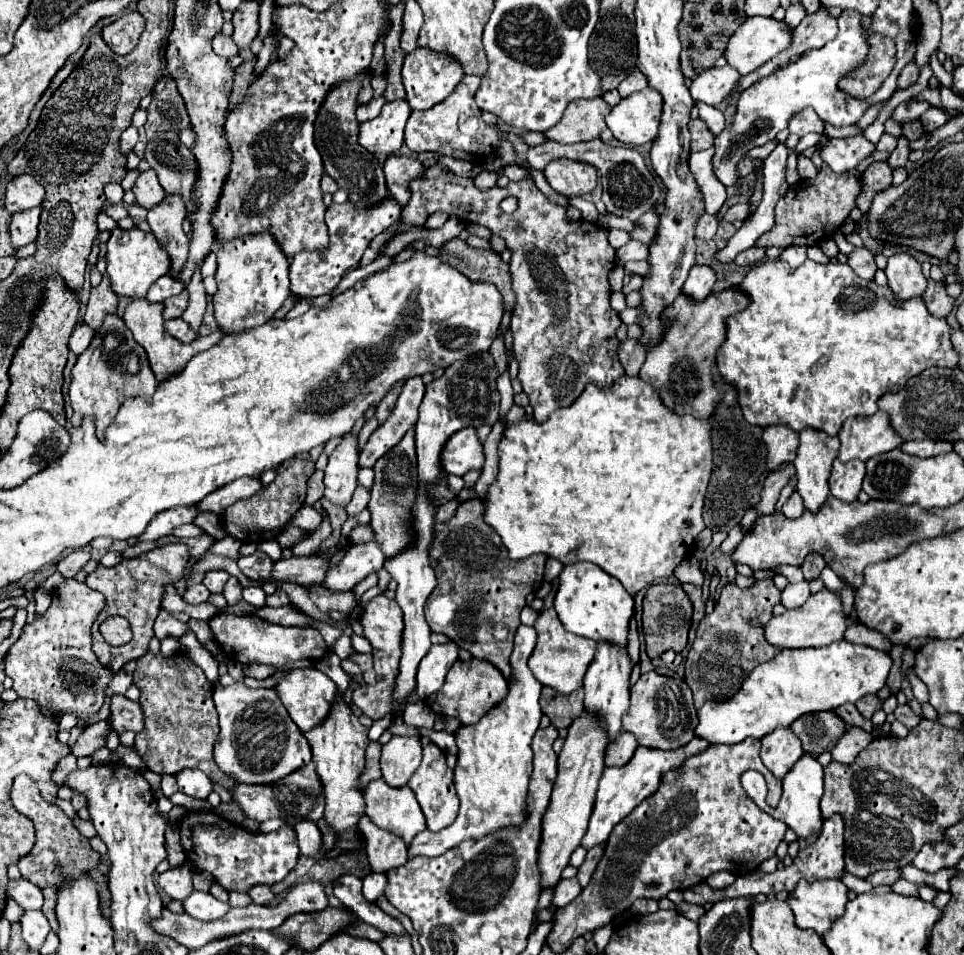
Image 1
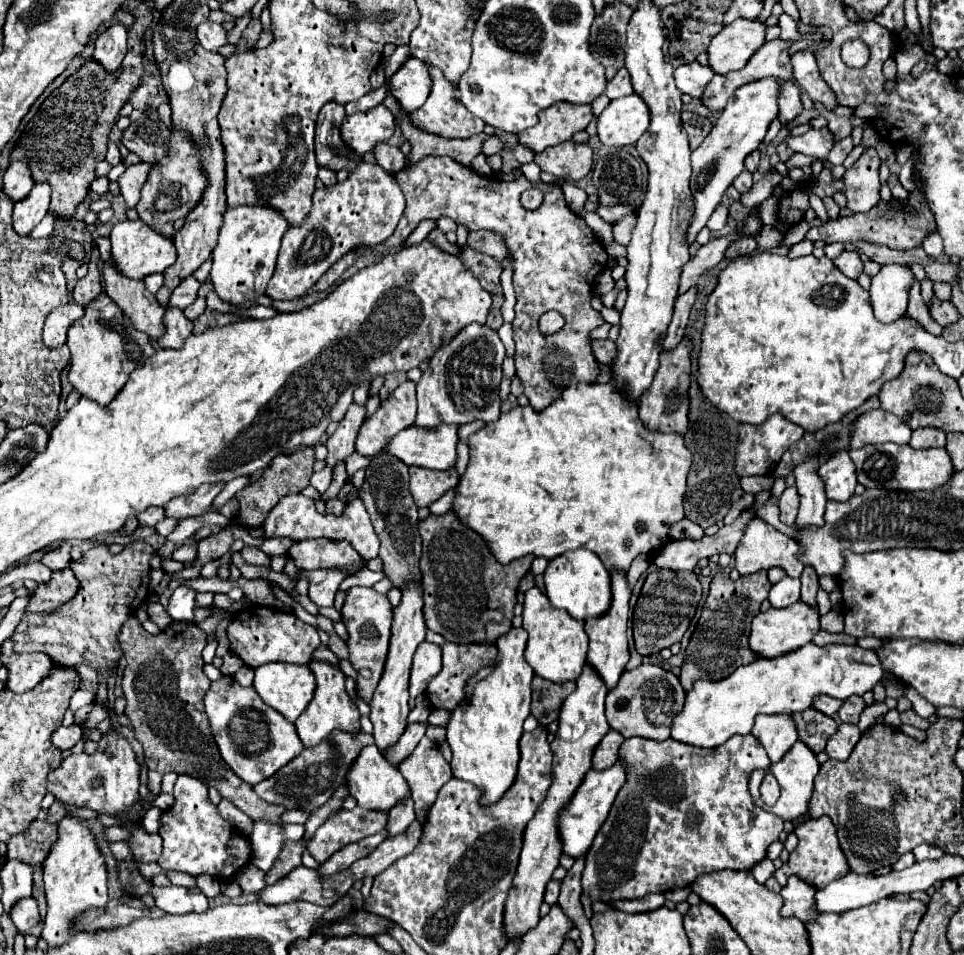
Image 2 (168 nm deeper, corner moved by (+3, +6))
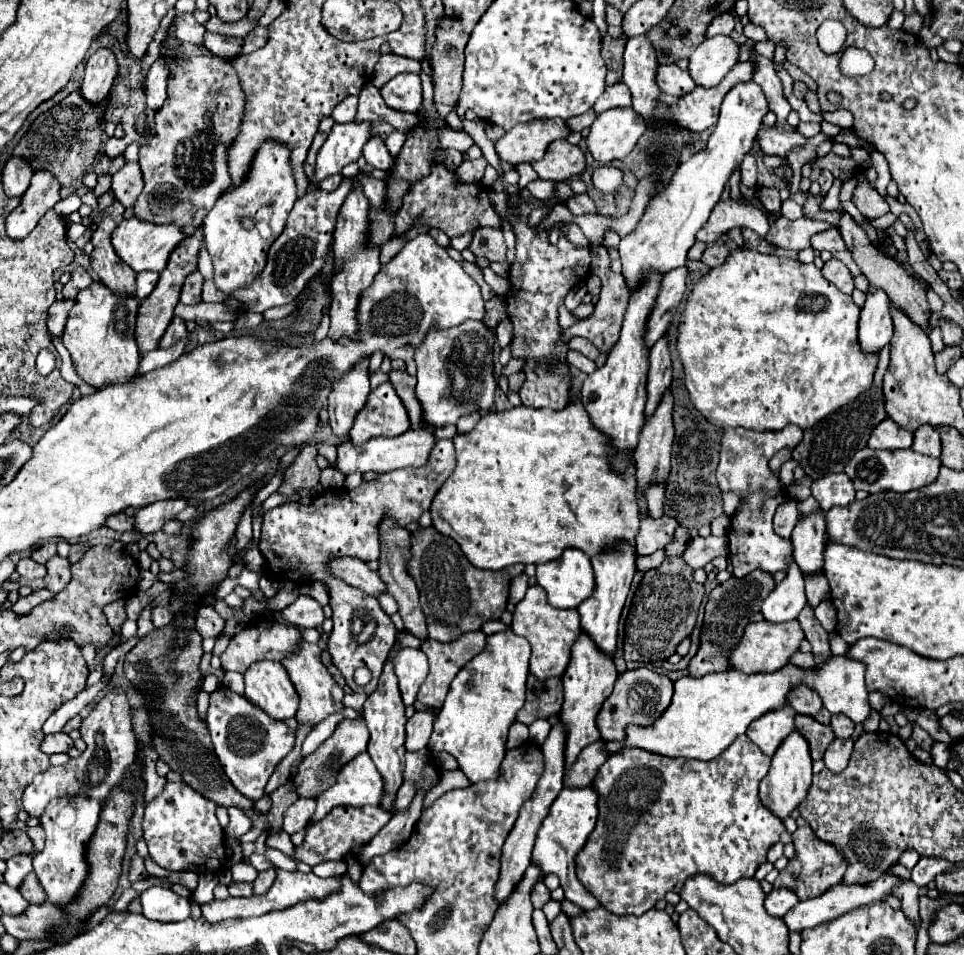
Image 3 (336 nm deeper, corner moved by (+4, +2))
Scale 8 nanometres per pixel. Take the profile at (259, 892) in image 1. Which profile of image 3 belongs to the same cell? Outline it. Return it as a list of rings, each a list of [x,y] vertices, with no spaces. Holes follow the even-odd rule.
[[[234,882],[228,886],[230,896],[252,896],[252,884],[250,882]]]

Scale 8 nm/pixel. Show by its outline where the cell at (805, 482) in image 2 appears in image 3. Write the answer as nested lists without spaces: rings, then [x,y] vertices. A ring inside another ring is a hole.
[[[816,510],[812,514],[802,514],[796,528],[792,530],[794,562],[802,572],[822,570],[824,546],[826,546],[826,512]]]

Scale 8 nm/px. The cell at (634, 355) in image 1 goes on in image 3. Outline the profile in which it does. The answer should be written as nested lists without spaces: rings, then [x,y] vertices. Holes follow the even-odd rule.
[[[572,338],[570,348],[582,352],[582,354],[584,354],[586,358],[590,358],[590,360],[596,360],[596,358],[600,356],[600,350],[594,348],[594,344],[592,344],[590,340],[586,340],[586,338]]]

